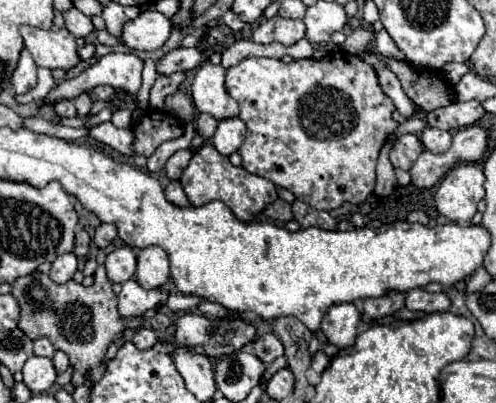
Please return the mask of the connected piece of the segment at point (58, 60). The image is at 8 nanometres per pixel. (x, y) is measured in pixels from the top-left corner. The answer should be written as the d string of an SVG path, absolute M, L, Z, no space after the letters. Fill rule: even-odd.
M22 26L20 34L24 38L24 48L32 54L36 66L54 70L70 70L80 58L76 54L76 38L72 32L64 30L40 30L34 26Z

